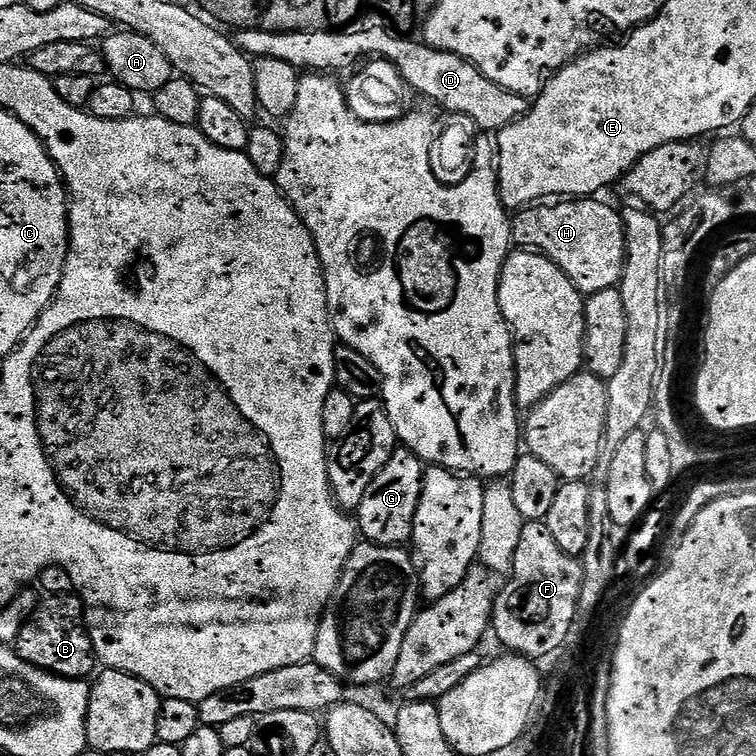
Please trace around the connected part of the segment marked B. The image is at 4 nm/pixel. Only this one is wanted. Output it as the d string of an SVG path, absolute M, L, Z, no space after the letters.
M75 595L45 597L22 628L14 647L24 661L68 679L89 679L98 666L93 640L84 622L83 601Z

